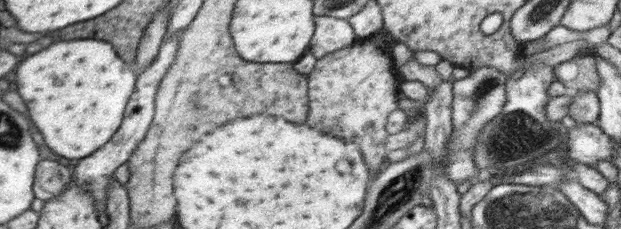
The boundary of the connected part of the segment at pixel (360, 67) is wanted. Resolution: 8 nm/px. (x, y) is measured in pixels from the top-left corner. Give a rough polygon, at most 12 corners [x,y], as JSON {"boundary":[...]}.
{"boundary":[[389,41],[317,58],[307,125],[359,147],[376,178],[397,109]]}

